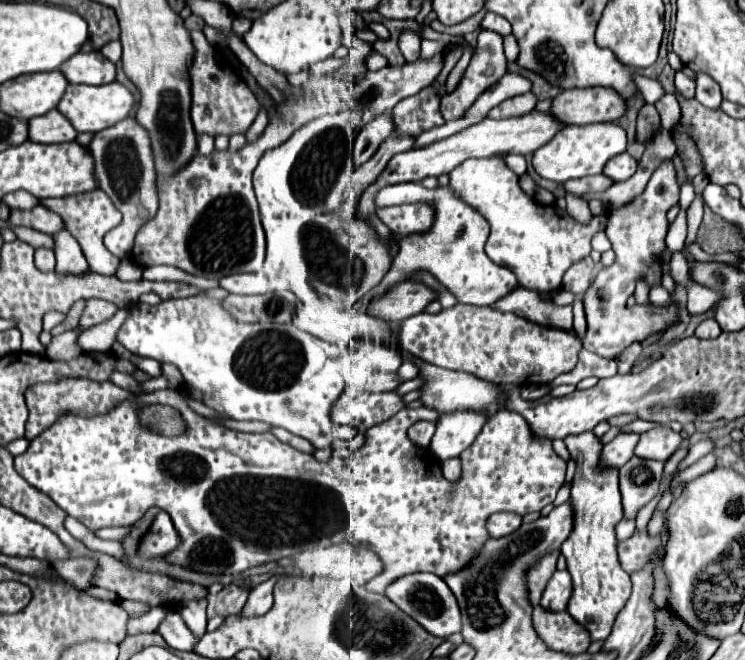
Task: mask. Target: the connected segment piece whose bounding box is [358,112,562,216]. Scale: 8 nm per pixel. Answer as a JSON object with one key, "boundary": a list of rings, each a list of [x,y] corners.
{"boundary":[[[530,112],[520,118],[504,118],[504,120],[492,120],[484,118],[482,122],[468,126],[466,130],[448,136],[444,140],[438,140],[434,144],[428,144],[424,148],[412,148],[408,152],[400,152],[392,156],[384,172],[364,190],[364,196],[360,198],[360,214],[374,214],[374,198],[380,188],[388,184],[400,184],[400,182],[420,182],[426,176],[440,176],[450,174],[456,166],[460,166],[468,158],[488,158],[488,156],[506,156],[506,154],[532,154],[542,144],[546,144],[556,130],[560,130],[562,124],[556,122],[548,112]]]}

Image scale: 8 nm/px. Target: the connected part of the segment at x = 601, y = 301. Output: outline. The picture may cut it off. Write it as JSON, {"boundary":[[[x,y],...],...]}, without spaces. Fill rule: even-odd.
{"boundary":[[[670,160],[662,162],[660,168],[652,174],[646,190],[634,198],[630,204],[616,208],[608,214],[606,236],[612,242],[612,250],[616,252],[616,260],[612,266],[602,268],[586,294],[582,296],[584,312],[588,320],[588,332],[584,338],[584,348],[602,356],[602,358],[618,358],[624,348],[632,342],[644,342],[648,336],[666,332],[678,320],[678,304],[672,300],[670,306],[626,306],[626,300],[634,294],[634,286],[638,276],[644,276],[652,286],[662,278],[662,252],[666,248],[664,238],[668,232],[666,212],[678,204],[680,188],[676,184],[676,172]]]}

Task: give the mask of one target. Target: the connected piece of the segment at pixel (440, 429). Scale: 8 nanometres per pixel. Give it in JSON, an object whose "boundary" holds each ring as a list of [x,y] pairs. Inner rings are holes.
{"boundary":[[[472,410],[440,414],[436,422],[436,432],[430,442],[430,450],[440,460],[460,456],[460,452],[464,452],[480,434],[486,420],[488,416],[484,416],[484,412]]]}

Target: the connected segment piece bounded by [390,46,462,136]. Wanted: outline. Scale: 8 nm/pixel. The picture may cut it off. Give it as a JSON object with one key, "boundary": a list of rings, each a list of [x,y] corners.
{"boundary":[[[450,46],[446,50],[446,66],[442,68],[440,76],[428,88],[424,88],[416,96],[404,98],[400,104],[396,104],[396,108],[390,110],[396,134],[418,136],[420,132],[426,132],[434,126],[444,124],[444,118],[440,114],[438,90],[446,82],[448,72],[454,68],[454,64],[460,60],[460,56],[462,56],[462,48]]]}

